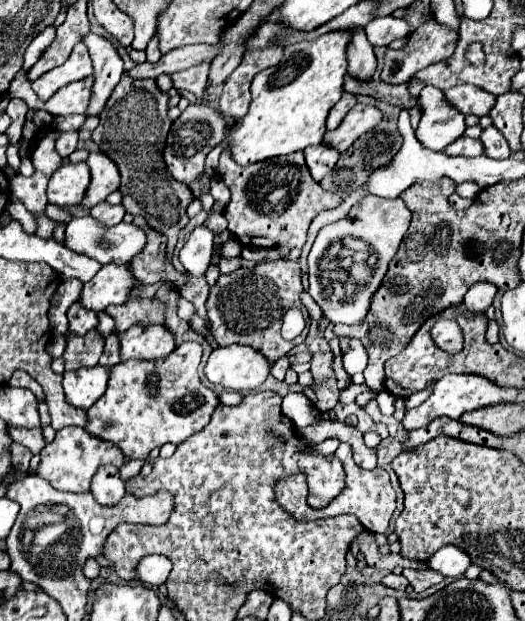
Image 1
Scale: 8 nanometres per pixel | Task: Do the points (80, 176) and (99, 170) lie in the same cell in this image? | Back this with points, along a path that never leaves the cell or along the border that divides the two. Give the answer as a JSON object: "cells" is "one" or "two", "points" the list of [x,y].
{"cells":"two","points":[[79,205],[81,204],[82,199],[85,197],[86,189],[89,189],[90,186],[90,168],[88,167],[88,164],[86,162]]}

